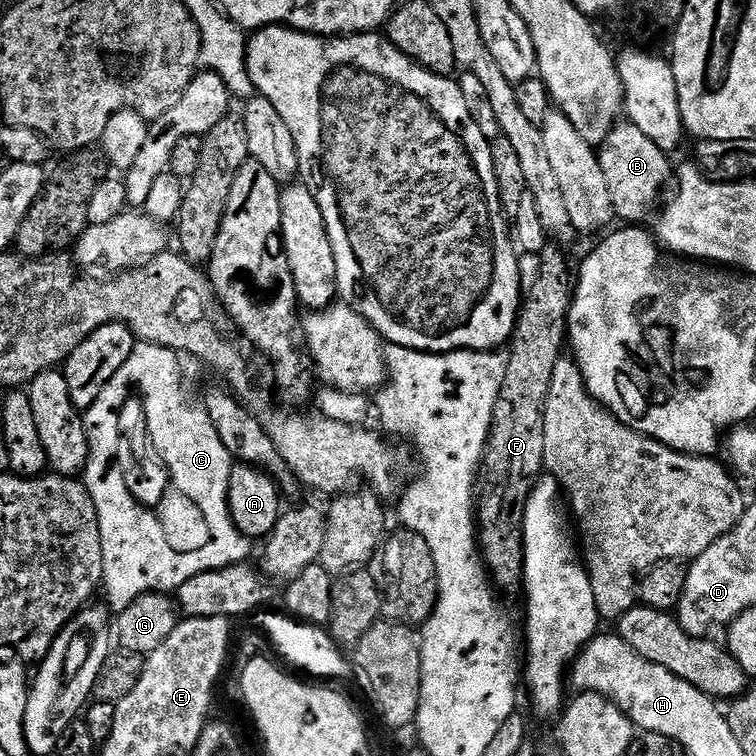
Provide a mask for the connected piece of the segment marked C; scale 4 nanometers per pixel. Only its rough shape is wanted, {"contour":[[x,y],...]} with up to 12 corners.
{"contour":[[139,341],[120,371],[158,454],[212,528],[233,524],[234,461],[184,391],[181,357]]}

